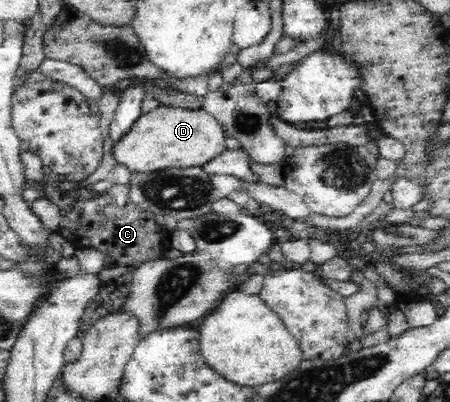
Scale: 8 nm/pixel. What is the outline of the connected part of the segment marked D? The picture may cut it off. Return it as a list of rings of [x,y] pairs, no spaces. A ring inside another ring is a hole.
[[[160,104],[155,110],[142,114],[132,130],[113,146],[111,155],[130,172],[151,172],[165,168],[202,168],[232,146],[224,127],[207,112]]]

